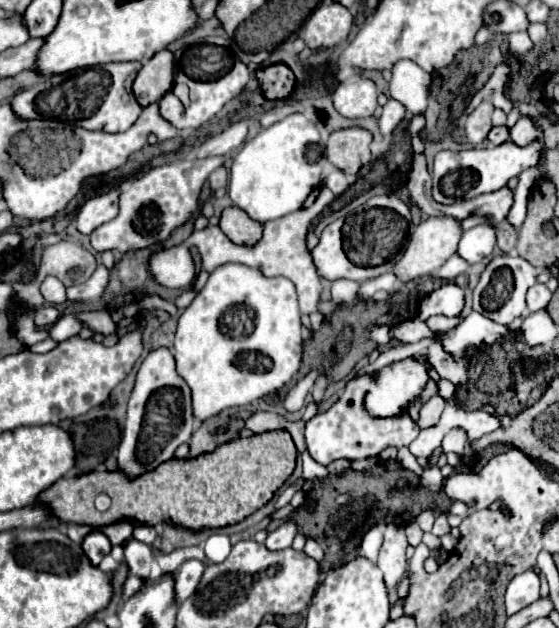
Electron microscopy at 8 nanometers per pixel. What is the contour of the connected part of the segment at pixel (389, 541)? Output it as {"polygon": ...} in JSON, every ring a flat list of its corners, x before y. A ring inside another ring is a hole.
{"polygon":[[387,524,385,540,379,550,377,564,385,576,385,584,389,590,393,590,407,572,407,558,405,558,407,546,409,546,409,542,405,536,405,528,397,526,397,524]]}

